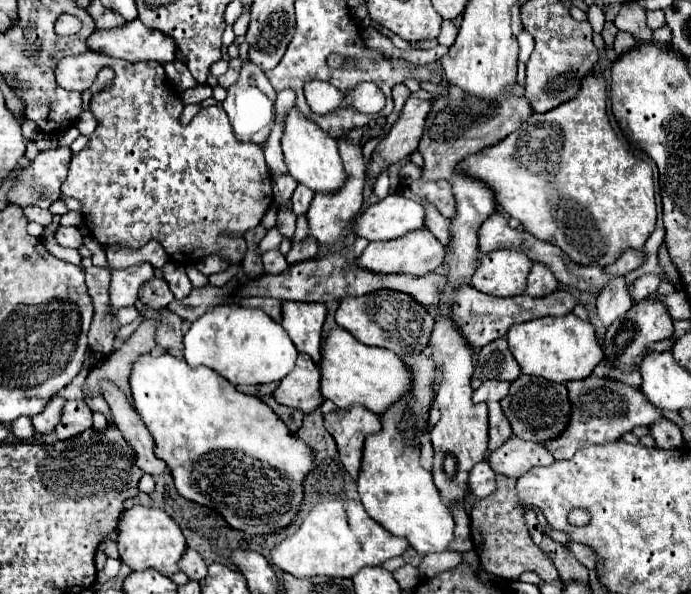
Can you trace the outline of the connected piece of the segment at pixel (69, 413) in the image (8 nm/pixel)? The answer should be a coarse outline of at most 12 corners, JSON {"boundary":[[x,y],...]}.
{"boundary":[[67,400],[45,444],[69,440],[93,426],[85,400]]}

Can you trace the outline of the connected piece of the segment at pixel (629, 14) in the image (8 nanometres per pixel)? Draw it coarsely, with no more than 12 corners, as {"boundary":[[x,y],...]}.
{"boundary":[[623,4],[614,24],[637,44],[651,42],[646,10]]}

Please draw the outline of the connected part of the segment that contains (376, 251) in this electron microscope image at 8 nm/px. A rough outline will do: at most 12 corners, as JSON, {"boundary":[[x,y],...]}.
{"boundary":[[425,228],[369,242],[357,266],[421,276],[441,268],[443,244]]}

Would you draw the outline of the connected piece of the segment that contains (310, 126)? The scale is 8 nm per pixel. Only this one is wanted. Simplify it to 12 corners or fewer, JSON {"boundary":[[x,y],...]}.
{"boundary":[[291,108],[289,174],[317,194],[347,182],[337,140]]}

